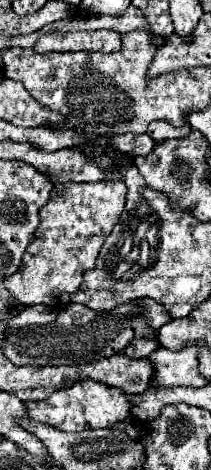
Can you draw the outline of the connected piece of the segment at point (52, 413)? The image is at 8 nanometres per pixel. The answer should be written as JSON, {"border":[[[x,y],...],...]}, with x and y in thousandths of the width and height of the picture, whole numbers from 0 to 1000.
{"border":[[[427,806],[360,811],[322,828],[284,828],[246,836],[227,849],[114,855],[133,883],[190,900],[227,900],[294,917],[398,917],[398,913],[474,913],[531,909],[531,900],[588,896],[607,887],[607,845],[559,823],[502,823],[493,815],[455,815]]]}

